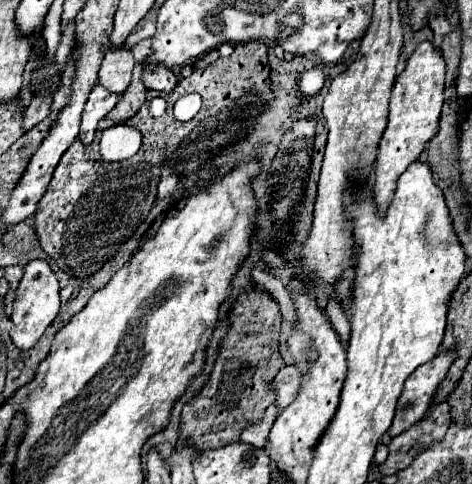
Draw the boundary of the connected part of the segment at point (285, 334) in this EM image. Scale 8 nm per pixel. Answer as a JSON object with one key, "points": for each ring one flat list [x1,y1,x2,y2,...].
{"points":[[256,266,256,268,252,271,252,278,257,286,261,286,262,288,264,287,264,289,279,303,282,313,279,338,280,353,282,353,282,358,284,360,287,361,290,358,290,362,294,362,294,359,289,354,285,345,286,340,290,336,297,320,290,291,277,276,275,276,273,273,264,271,264,269,259,266]]}

